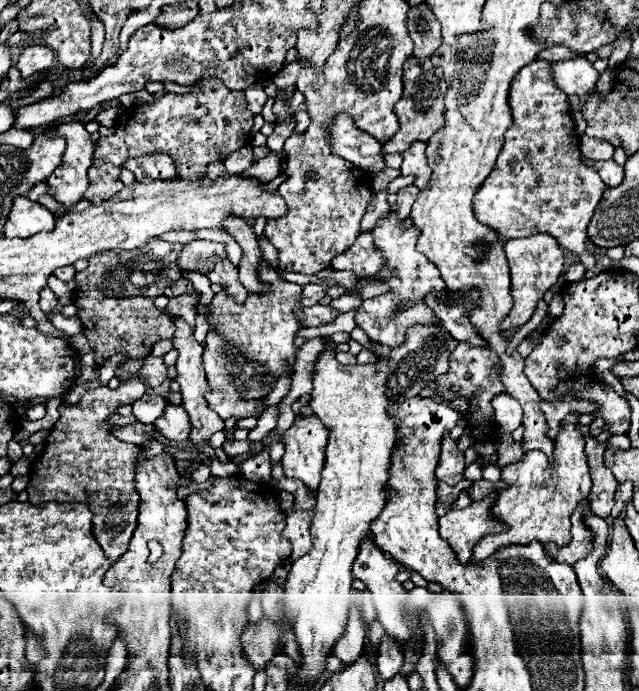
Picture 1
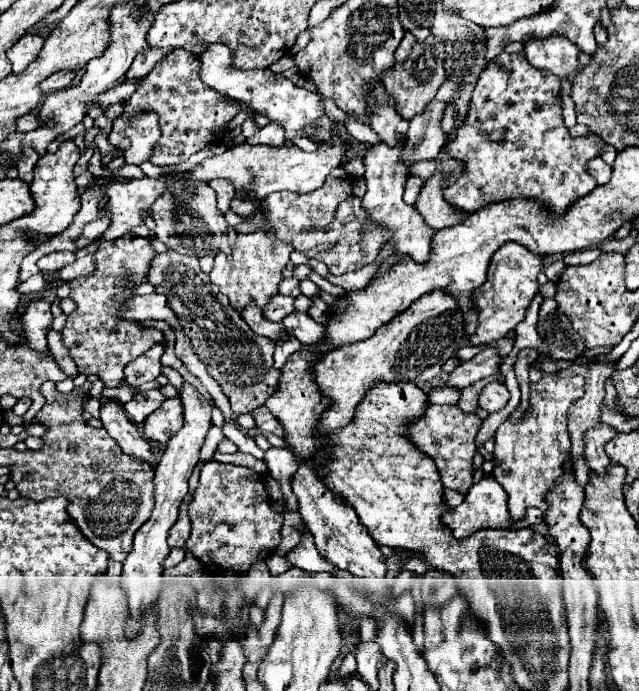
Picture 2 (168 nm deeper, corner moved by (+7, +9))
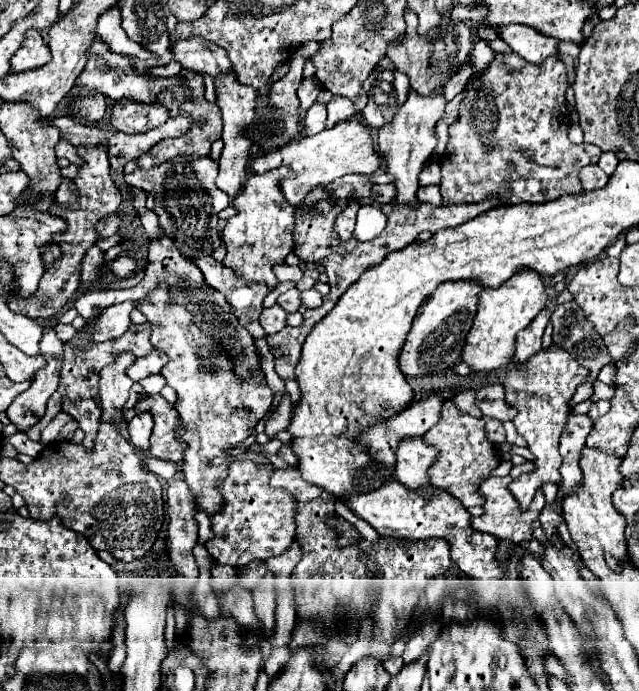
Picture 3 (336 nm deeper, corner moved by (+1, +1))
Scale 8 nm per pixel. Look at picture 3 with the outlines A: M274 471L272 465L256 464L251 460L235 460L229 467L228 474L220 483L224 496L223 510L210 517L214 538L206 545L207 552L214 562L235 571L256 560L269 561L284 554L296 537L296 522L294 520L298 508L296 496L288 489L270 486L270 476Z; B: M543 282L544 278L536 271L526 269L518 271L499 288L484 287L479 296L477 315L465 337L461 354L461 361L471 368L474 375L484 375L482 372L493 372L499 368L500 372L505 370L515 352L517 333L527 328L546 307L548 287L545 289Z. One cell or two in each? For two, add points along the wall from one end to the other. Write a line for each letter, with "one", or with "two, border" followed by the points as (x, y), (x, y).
A: one
B: one

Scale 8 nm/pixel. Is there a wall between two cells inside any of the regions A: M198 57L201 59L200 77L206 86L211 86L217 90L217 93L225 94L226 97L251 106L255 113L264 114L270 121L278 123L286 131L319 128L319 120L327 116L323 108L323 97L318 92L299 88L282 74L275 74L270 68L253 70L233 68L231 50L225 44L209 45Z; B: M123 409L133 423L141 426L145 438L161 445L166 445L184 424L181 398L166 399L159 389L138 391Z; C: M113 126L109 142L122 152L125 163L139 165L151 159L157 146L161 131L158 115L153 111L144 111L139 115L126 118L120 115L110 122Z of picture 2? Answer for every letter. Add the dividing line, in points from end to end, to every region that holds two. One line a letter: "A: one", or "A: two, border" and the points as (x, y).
A: one
B: two, border (166, 399), (153, 411), (141, 425)
C: one

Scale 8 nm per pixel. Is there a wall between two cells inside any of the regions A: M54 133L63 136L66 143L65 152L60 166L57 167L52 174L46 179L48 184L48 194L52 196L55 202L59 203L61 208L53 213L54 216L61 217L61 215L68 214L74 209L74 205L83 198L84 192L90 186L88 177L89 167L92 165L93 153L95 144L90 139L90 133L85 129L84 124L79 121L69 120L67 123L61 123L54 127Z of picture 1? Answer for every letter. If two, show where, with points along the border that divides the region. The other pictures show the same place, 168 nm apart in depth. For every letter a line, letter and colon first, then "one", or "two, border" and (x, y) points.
A: one

